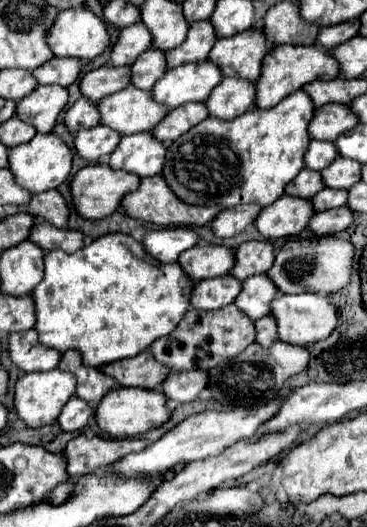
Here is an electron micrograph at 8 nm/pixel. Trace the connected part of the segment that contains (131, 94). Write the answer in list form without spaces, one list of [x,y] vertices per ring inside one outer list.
[[[127,86],[125,90],[103,98],[99,102],[99,112],[101,124],[121,134],[137,134],[153,130],[165,118],[169,106],[155,102],[151,92]]]

